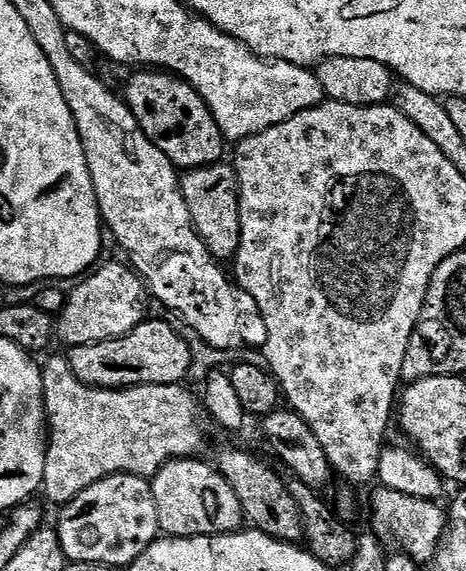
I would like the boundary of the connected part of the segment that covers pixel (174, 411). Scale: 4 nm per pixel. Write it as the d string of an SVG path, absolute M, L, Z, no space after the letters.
M60 355L43 361L42 386L48 437L42 496L55 506L70 503L75 496L82 494L82 490L86 490L86 486L107 476L119 476L125 472L131 476L151 478L162 465L169 464L171 460L199 457L204 448L204 428L200 425L202 408L197 397L195 400L183 383L89 388L74 375L67 359Z

